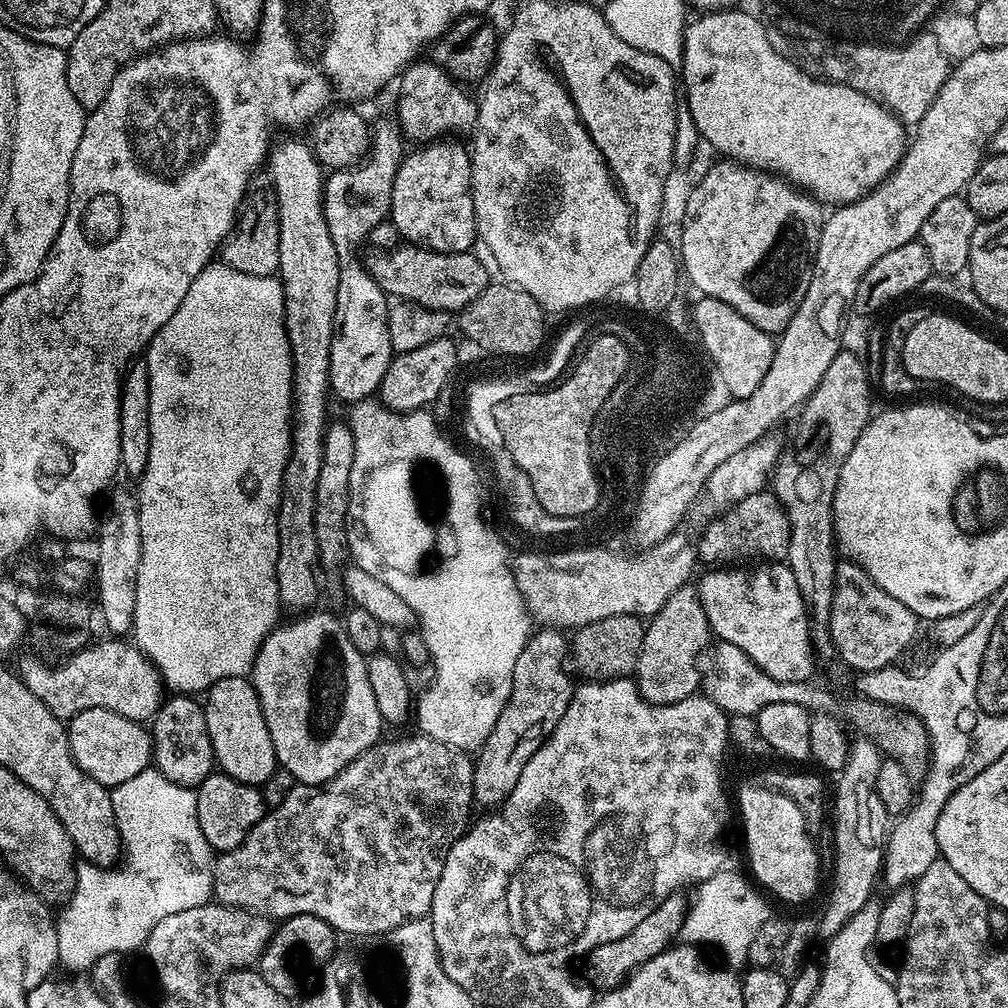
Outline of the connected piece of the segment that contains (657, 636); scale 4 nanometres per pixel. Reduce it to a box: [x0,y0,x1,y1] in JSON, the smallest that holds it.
[634,586,710,704]

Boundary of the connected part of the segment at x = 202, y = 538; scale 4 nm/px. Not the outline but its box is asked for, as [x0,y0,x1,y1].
[131,266,292,694]

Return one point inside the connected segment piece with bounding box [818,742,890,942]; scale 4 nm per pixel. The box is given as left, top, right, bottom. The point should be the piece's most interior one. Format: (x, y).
(862, 824)

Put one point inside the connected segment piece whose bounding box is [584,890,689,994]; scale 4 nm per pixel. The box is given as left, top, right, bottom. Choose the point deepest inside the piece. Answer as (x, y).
(608, 966)

